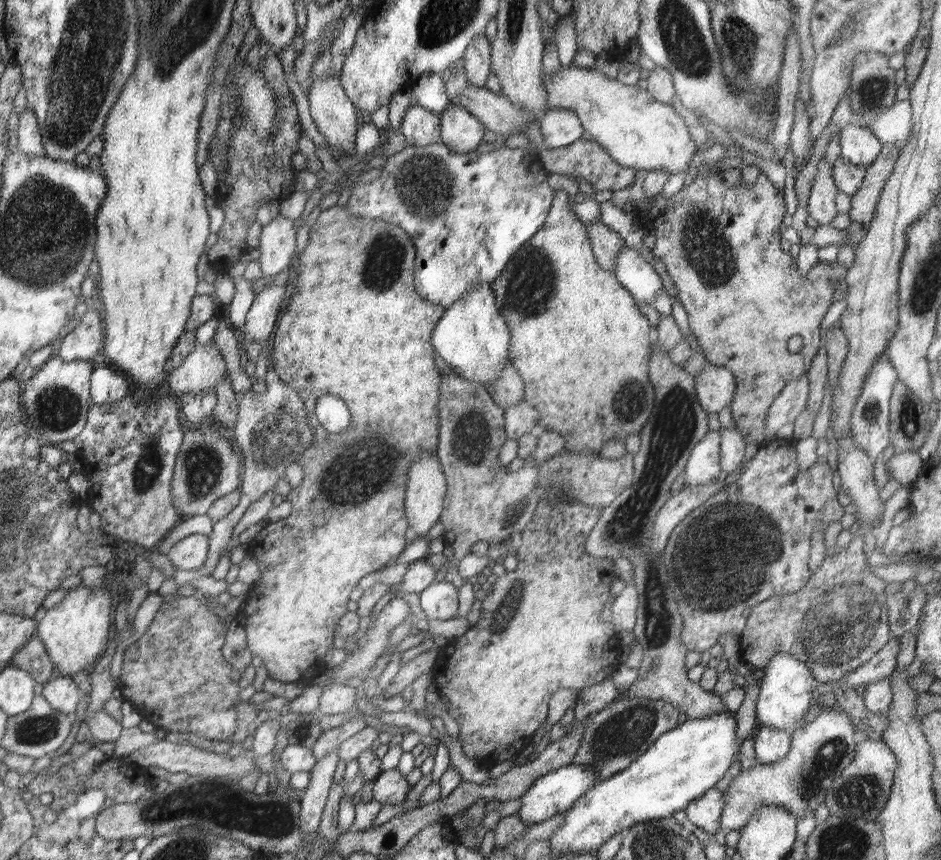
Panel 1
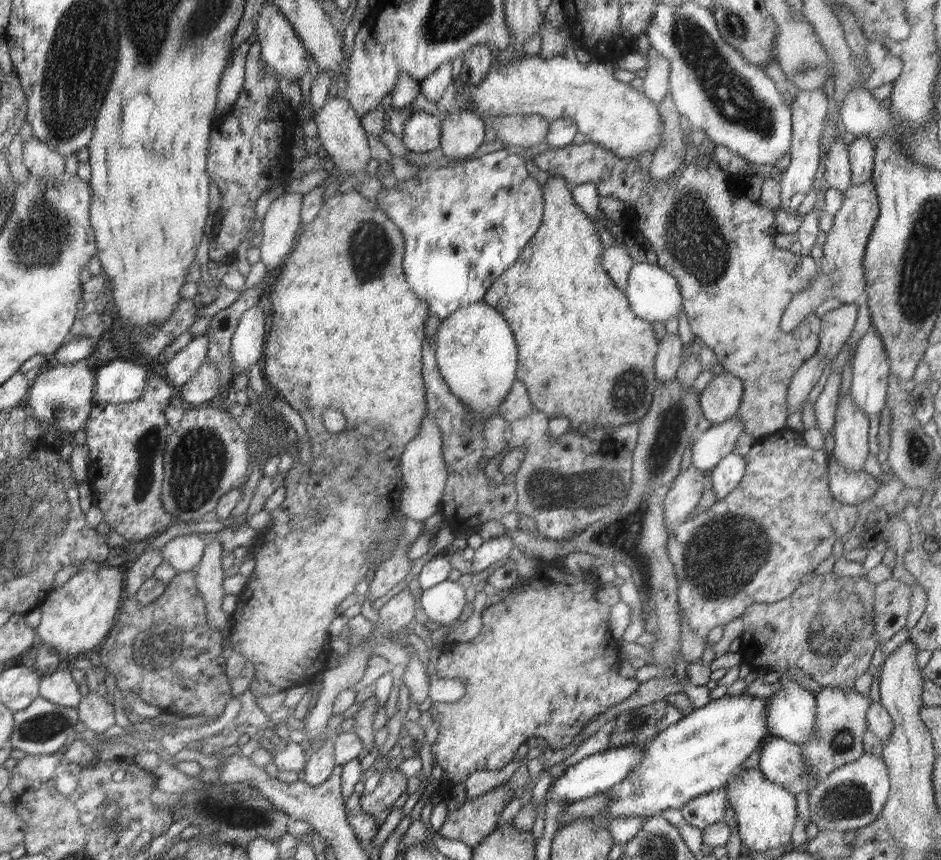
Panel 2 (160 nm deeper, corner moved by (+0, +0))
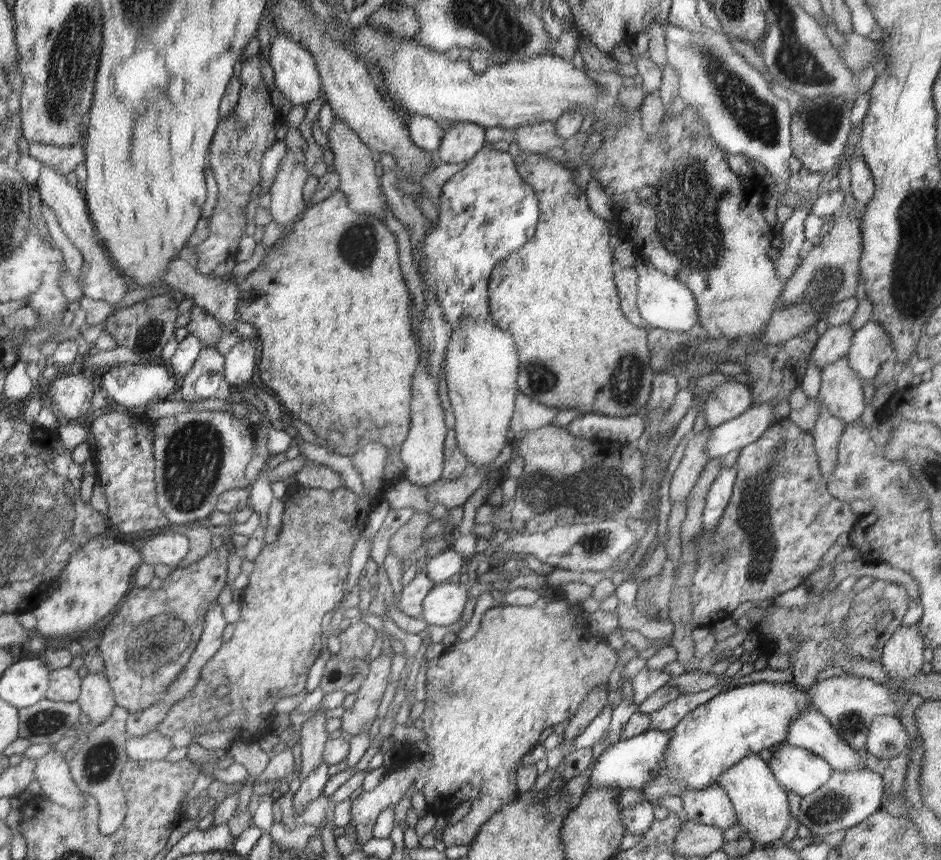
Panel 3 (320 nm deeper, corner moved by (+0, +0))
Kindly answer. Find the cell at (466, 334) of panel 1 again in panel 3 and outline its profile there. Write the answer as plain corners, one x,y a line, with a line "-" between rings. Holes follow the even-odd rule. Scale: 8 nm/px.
489,318
452,328
445,352
448,396
455,416
455,437
472,467
487,466
513,441
509,424
515,413
519,360
515,339

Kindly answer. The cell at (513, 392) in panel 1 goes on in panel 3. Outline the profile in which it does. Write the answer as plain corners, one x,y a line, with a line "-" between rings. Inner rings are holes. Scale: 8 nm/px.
519,391
515,398
515,413
509,424
510,432
514,438
518,438
522,434
552,424
557,411
558,408
546,406

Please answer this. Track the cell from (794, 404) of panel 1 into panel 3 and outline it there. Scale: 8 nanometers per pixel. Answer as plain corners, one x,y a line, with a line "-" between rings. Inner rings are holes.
849,322
828,327
827,331
818,337
810,359
823,370
827,364
846,357
849,354
854,333
855,330

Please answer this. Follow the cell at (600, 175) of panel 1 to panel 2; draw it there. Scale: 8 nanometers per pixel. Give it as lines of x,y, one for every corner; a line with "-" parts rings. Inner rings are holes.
693,129
690,134
688,134
688,138
685,139
686,145
688,148
686,148
686,158
684,158
683,163
685,162
685,167
681,171
674,171
671,175
668,175
666,178
663,179
653,179
650,176
650,173
648,171
644,171
640,167
639,159
620,159
616,154
613,154
612,152
605,150
604,148
601,148
600,146
596,145
594,142
587,141
587,143
582,144
582,146
577,145
571,145
566,146
565,148
549,148
546,150
546,152
540,152
536,151
534,154
534,164
538,166
538,168
541,171
548,172
551,176
557,176
562,177
564,180
567,180
572,185
577,184
586,184
587,182
593,182
596,185
596,188
598,188
598,194
600,196
612,196
612,198
616,198
616,200
620,200
622,204
624,204
624,210
623,210
623,217
621,218
621,223
625,226
626,231
628,233
634,234
636,236
639,236
640,238
646,238
648,242
650,242
650,246
652,247
652,250
656,253
657,256
657,265
662,268
662,270
667,270
673,278
676,278
677,284
679,286
679,290
681,295
683,296
683,308
684,312
686,312
686,316
688,318
688,322
691,326
691,331
695,334
696,337
700,338
706,346
710,347
713,352
716,354
719,364
721,364
725,368
725,372
728,372
730,374
733,374
734,376
737,376
742,382
744,387
743,397
738,409
738,412
736,414
736,417
740,417
741,421
744,423
745,426
745,432
747,434
750,434
753,436
754,439
759,440
760,438
765,438
770,435
776,434
780,429
783,429
785,427
785,424
787,423
787,418
789,415
789,408
787,405
787,392
790,386
790,381
792,380
792,377
794,376
794,373
800,368
809,358
812,358
816,352
817,348
819,347
819,332
821,329
821,317
818,317
815,315
815,312
812,314
809,314
792,332
784,332
783,330
780,330
780,319
782,318
782,315
784,314
784,309
788,306
788,303
796,296
796,294
802,292
802,290
806,290
806,288
809,288
812,286
812,280
816,278
815,276
818,275
819,272
819,263
814,260
814,258
810,255
807,257
798,256
795,253
792,253
792,251
788,249
781,249
780,247
776,246
776,243
774,243
774,238
777,235
776,226
774,225
774,211
772,209
764,208
763,205
761,205
760,202
752,201
748,196
746,195
746,192
742,189
742,186
740,184
734,184
731,181
731,178
729,177
729,173
724,171
722,167
716,162
716,160
713,158
713,153
715,150
715,144
712,143
707,137
706,134
704,134
704,131
700,131
698,129
-
700,155
706,155
709,160
709,164
704,168
704,166
700,166
696,163
696,159
698,159
698,156

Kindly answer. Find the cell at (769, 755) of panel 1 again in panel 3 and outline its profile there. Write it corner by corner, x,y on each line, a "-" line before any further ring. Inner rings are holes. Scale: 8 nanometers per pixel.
787,742
767,754
767,761
776,780
801,797
816,792
832,777
832,768
823,758

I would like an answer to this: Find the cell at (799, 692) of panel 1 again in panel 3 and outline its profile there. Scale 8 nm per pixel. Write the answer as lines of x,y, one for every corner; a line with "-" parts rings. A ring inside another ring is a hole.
812,705
805,708
792,722
789,723
787,743
792,746
802,747
823,758
829,763
832,771
848,772
856,771
857,768
865,766
866,751
859,751
856,747
849,745
841,738
832,723
819,710

